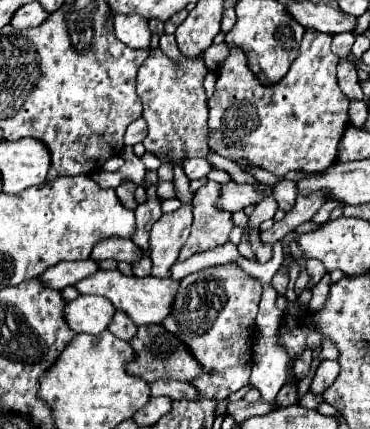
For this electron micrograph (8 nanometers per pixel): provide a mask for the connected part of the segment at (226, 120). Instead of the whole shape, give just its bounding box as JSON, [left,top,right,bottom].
[209,29,349,177]

